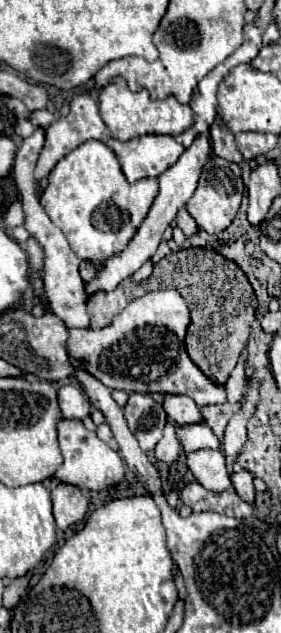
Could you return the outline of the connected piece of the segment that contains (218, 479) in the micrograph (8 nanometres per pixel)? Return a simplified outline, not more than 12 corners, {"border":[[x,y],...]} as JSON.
{"border":[[220,449],[188,453],[188,469],[208,491],[232,487]]}

